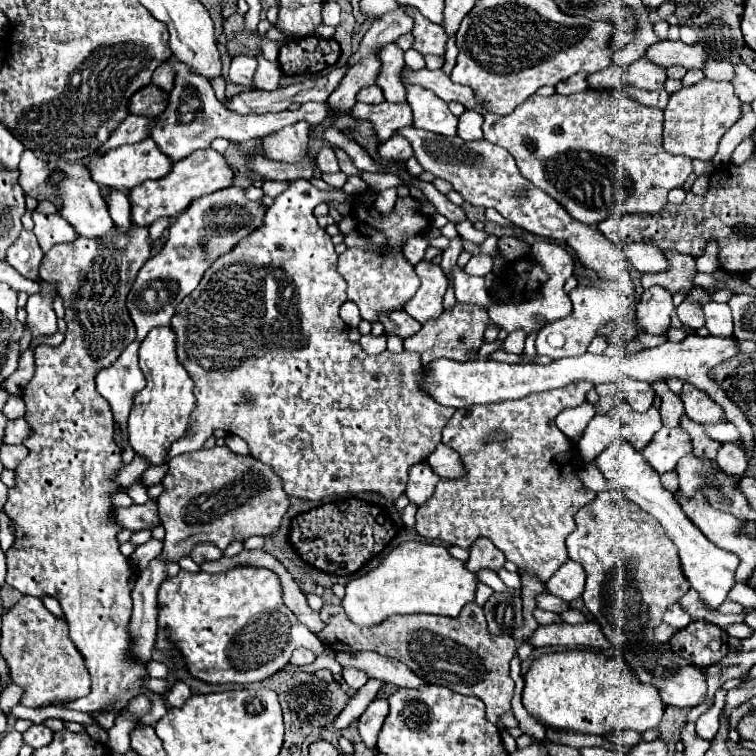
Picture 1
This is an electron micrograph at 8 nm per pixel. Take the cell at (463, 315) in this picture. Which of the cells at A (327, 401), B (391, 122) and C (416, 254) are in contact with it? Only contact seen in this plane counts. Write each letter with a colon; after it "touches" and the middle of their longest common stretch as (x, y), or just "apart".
A: touches (416, 352)
B: apart
C: apart

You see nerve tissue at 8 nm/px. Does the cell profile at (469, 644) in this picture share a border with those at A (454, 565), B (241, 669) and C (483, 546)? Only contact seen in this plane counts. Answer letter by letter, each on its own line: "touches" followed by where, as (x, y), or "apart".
A: touches (401, 613)
B: touches (321, 641)
C: apart

